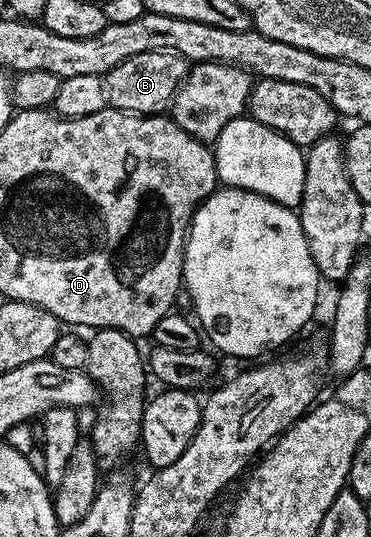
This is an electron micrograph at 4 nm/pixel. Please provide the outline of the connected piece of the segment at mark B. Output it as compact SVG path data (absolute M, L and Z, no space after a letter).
M169 50L138 52L138 56L122 60L122 64L114 67L109 74L103 75L108 106L114 110L128 110L131 114L154 114L163 111L176 95L176 89L188 75L189 69L187 58Z

